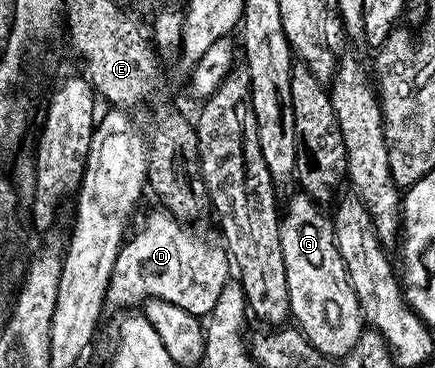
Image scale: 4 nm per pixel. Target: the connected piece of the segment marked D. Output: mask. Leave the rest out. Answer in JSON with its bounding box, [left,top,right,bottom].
[104,207,232,317]

